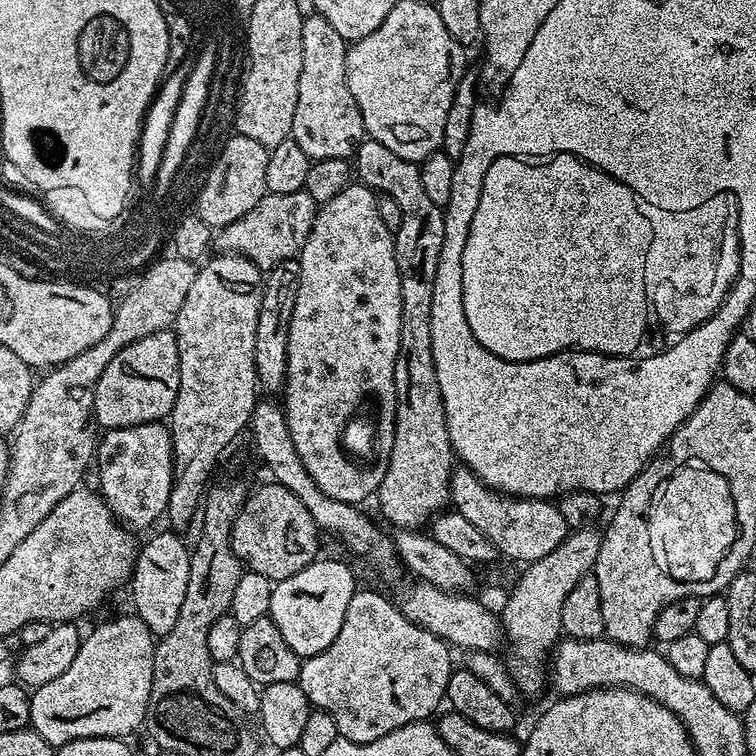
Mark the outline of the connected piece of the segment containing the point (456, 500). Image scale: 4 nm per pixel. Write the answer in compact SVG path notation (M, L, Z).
M463 466L453 471L450 504L462 514L462 518L467 518L472 525L478 526L478 530L482 530L482 534L486 534L486 538L494 542L501 557L509 556L512 560L531 562L546 558L550 550L562 546L570 531L566 526L566 518L562 518L559 507L551 499L529 500L496 492Z

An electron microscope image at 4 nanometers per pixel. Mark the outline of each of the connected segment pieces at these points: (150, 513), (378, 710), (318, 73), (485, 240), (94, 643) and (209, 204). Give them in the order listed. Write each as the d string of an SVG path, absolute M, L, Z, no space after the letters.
M164 422L139 424L125 428L107 429L99 437L94 457L94 472L100 475L99 495L104 497L109 510L116 519L129 529L148 528L159 516L163 517L168 510L174 465L172 462L172 433Z
M358 590L354 598L350 598L350 606L346 606L346 618L342 618L338 638L334 638L326 650L307 657L301 663L298 683L313 709L334 718L334 726L343 739L365 744L407 724L427 721L428 715L440 703L445 703L450 674L454 670L451 654L449 645L410 622L389 597L387 600L380 592Z
M319 14L305 15L302 22L302 74L298 78L298 106L294 106L291 139L306 150L308 159L348 160L365 139L364 119L346 82L348 44Z
M557 152L539 162L518 156L503 156L495 160L486 171L486 178L482 178L482 198L478 198L478 210L474 210L474 218L470 222L466 250L462 250L462 306L466 310L466 322L470 322L474 338L478 338L478 342L490 350L490 354L503 360L522 362L541 360L543 356L553 356L565 350L627 357L641 351L639 348L644 340L644 332L649 331L645 311L646 290L642 287L644 240L649 240L648 228L636 236L636 240L640 240L640 252L636 252L636 244L628 244L628 248L632 248L632 256L640 256L640 260L628 260L628 264L608 264L608 256L596 256L596 252L588 248L588 204L592 204L592 172L588 172L588 164L570 154Z
M134 614L116 616L105 624L100 624L92 633L85 635L80 641L78 655L70 667L46 686L38 686L32 693L30 702L31 728L46 742L58 749L66 742L78 738L98 738L114 736L117 738L131 737L136 727L145 723L150 702L150 686L154 678L154 650L156 640L152 631Z
M234 134L222 146L206 182L201 186L194 197L195 215L202 218L214 230L230 226L230 222L238 222L242 214L254 210L258 202L268 192L266 186L266 162L269 149L263 148L254 138Z

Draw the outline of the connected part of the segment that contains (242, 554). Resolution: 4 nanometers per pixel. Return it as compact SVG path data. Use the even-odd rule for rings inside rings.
M267 482L257 492L253 491L248 499L244 501L238 518L234 518L232 527L232 549L234 554L240 557L243 567L250 572L266 574L266 578L272 581L285 580L290 574L298 574L306 566L310 566L321 555L320 536L322 529L314 522L310 510L302 506L302 502L286 486L275 482Z

